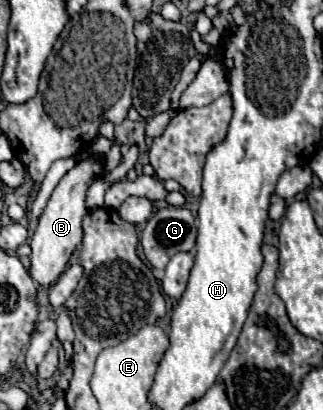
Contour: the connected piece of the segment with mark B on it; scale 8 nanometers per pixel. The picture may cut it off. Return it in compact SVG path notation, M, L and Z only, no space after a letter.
M90 154L88 158L82 158L58 182L58 186L54 188L52 196L48 198L48 202L46 202L40 218L38 218L38 228L36 228L32 242L30 242L30 248L32 248L30 274L42 288L52 286L52 282L56 282L56 278L60 278L60 274L64 272L66 262L70 260L74 248L82 242L82 236L84 236L82 218L88 214L86 190L98 178L98 174L104 174L104 158L94 156L94 154Z

